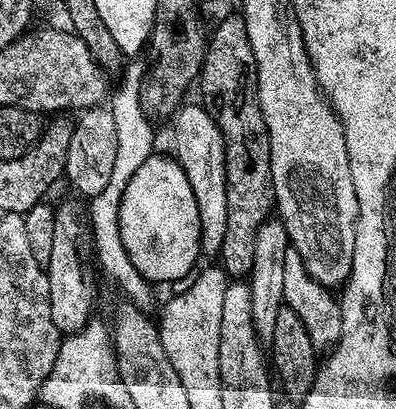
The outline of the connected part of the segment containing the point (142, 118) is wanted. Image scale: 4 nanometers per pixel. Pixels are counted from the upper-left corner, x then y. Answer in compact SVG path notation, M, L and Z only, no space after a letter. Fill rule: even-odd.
M135 77L129 78L112 95L111 109L115 116L115 168L111 168L111 180L107 180L103 192L95 196L87 206L87 222L93 225L93 246L97 249L97 258L105 265L106 274L117 281L117 286L126 294L126 299L141 300L151 290L150 283L146 282L142 274L131 264L127 252L123 248L123 240L119 236L117 217L119 204L123 200L123 192L127 192L127 184L135 172L146 169L149 157L153 154L153 126L154 123L146 116L141 107L141 83Z

